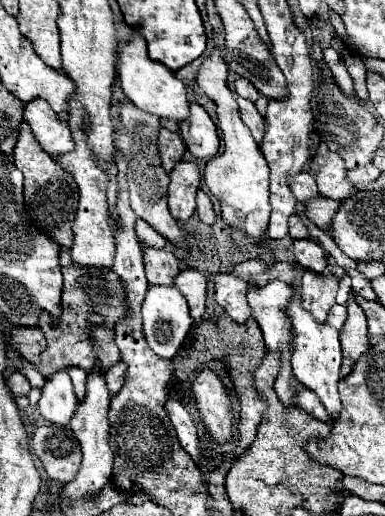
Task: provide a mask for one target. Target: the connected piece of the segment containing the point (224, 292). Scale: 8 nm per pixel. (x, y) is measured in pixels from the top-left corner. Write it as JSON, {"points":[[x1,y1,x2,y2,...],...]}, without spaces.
{"points":[[233,274,215,276,215,300,239,324,251,318,247,290,249,290,249,284]]}

